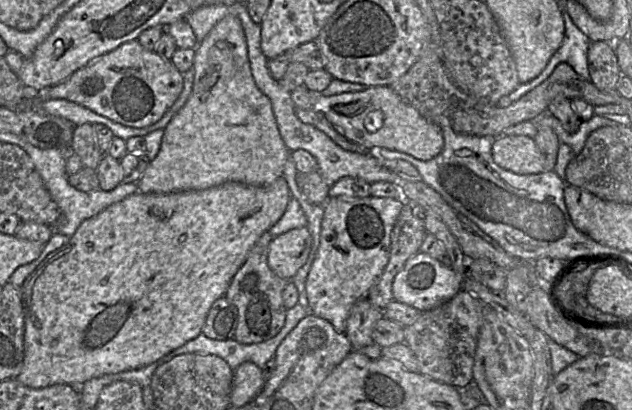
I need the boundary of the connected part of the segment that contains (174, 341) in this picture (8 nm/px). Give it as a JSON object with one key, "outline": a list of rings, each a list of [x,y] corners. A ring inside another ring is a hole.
{"outline":[[[283,176],[265,186],[226,182],[200,191],[168,194],[136,192],[107,207],[98,215],[84,220],[69,242],[50,253],[20,287],[24,312],[24,361],[22,370],[16,379],[33,389],[55,384],[69,384],[78,388],[94,377],[151,364],[189,340],[196,338],[202,333],[202,328],[214,301],[225,295],[233,277],[246,261],[252,247],[265,232],[280,220],[291,197],[288,184]]]}

